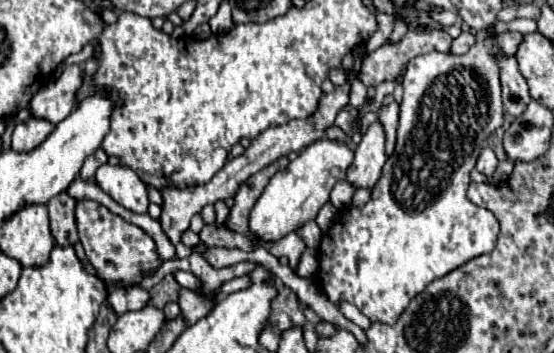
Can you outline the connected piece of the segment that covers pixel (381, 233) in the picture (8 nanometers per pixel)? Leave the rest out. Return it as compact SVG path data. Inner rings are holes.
M500 33L496 39L486 39L482 43L476 43L468 53L464 55L444 55L444 53L426 53L426 55L418 55L414 57L414 61L408 63L406 73L404 73L404 99L400 103L400 125L398 125L398 141L396 141L396 149L394 153L388 157L384 169L382 169L382 177L380 181L374 185L372 189L372 197L366 205L362 207L350 207L344 213L338 215L338 219L332 223L332 227L324 233L322 243L320 243L320 269L316 275L316 285L322 287L324 295L330 299L330 303L340 305L342 301L348 301L352 305L356 305L372 323L386 323L386 325L394 325L398 321L398 317L404 313L406 305L418 295L422 293L434 279L440 279L444 275L448 275L450 271L454 271L456 267L464 265L466 261L490 253L496 245L496 235L498 235L498 221L496 217L488 211L482 209L474 203L468 201L466 197L466 189L470 185L470 171L476 165L476 159L480 155L480 151L486 147L486 139L492 131L496 131L502 125L502 99L500 99L500 77L498 77L498 67L494 57L488 53L488 47L492 43L498 43L500 49L508 55L516 53L518 43L522 41L520 33Z

